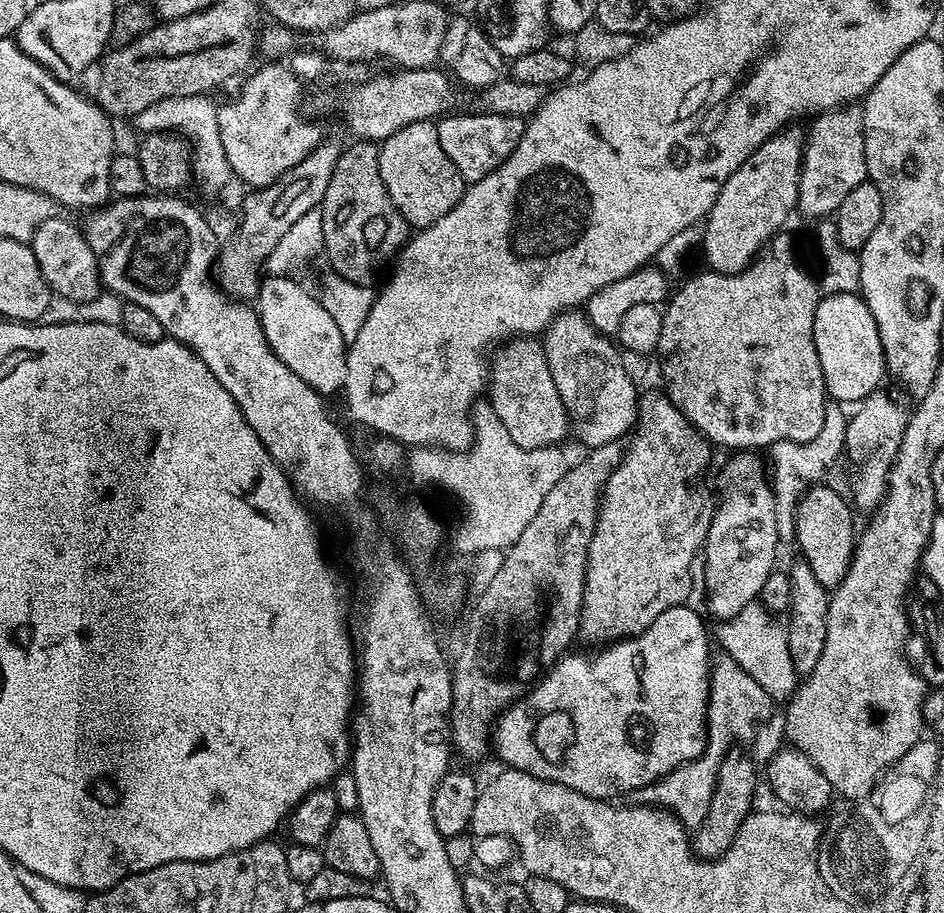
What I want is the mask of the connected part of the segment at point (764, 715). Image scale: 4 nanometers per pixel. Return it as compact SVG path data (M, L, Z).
M727 654L713 655L708 673L708 744L697 760L678 766L670 774L666 774L654 784L647 784L639 789L641 801L650 804L661 804L672 815L677 816L685 829L695 830L706 818L706 810L710 810L710 798L714 798L714 786L718 782L718 766L722 766L722 758L733 747L734 742L751 741L760 725L774 716L772 710L773 693L762 690L742 666L734 662Z

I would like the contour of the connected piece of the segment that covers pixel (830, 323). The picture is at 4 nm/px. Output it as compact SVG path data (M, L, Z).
M857 293L820 299L814 314L814 346L822 366L824 391L831 399L833 396L844 404L855 405L881 387L880 379L886 376L882 338L878 338L874 314L870 314L866 302Z

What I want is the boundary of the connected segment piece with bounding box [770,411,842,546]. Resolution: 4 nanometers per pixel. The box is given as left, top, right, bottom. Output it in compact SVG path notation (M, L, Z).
M836 412L827 413L818 438L810 442L790 442L783 440L770 449L770 483L776 503L776 530L780 535L781 545L791 545L796 538L796 503L809 488L821 483L824 475L842 456L842 420Z

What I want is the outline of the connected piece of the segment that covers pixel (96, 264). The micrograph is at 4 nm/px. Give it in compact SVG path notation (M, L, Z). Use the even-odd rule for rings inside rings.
M63 215L42 221L33 234L30 247L44 280L57 297L72 300L73 305L86 303L102 292L100 262L83 231Z

